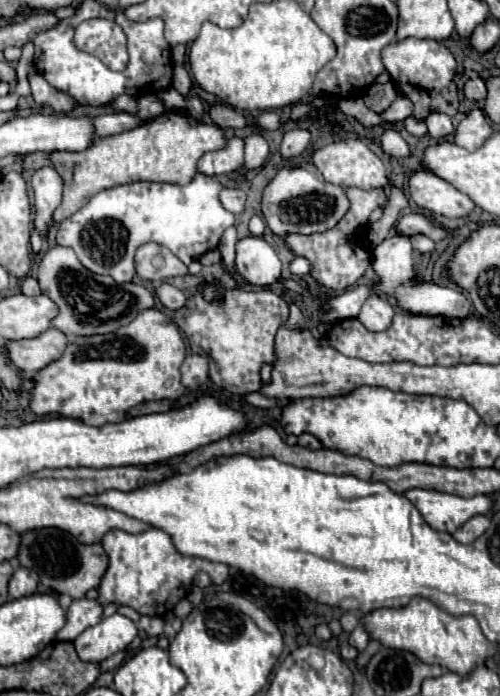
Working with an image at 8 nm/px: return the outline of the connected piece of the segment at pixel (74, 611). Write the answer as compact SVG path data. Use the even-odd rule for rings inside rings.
M77 599L67 609L67 623L57 633L59 641L73 641L81 631L103 619L103 605L93 599Z

